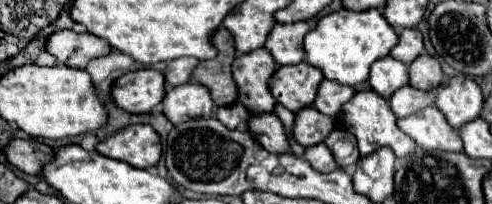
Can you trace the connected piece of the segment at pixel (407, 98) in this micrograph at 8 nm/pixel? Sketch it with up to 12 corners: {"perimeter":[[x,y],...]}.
{"perimeter":[[403,85],[389,97],[397,117],[433,105],[433,91]]}

